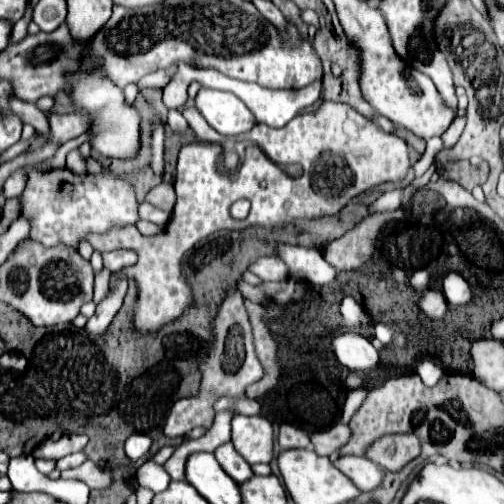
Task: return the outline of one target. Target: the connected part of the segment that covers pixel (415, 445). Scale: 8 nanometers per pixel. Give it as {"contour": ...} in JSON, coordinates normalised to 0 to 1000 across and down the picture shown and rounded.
{"contour":[[[766,863],[750,871],[730,895],[726,907],[754,923],[766,935],[794,935],[813,915],[833,903],[833,871],[825,863]]]}

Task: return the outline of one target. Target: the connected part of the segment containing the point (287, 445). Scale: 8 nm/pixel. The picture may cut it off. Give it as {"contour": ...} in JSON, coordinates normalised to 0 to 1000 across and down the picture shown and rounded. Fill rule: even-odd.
{"contour":[[[560,843],[560,847],[556,847],[552,883],[556,883],[563,895],[567,895],[567,891],[619,891],[615,879],[619,879],[615,867],[611,867],[599,851],[591,851],[591,847],[583,847],[583,843]]]}

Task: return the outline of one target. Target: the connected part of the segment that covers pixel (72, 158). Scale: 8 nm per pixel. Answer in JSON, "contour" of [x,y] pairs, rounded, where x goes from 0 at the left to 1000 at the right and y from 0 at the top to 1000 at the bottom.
{"contour":[[[147,296],[147,300],[135,304],[135,312],[131,312],[131,331],[135,331],[143,343],[151,343],[151,347],[171,343],[171,315],[167,315],[167,308],[159,304],[159,296]]]}

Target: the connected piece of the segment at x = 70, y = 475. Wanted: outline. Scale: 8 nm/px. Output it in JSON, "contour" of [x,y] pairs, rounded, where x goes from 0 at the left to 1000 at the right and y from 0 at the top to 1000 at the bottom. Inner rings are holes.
{"contour":[[[167,915],[159,927],[123,935],[119,946],[123,950],[163,950],[163,942],[175,942],[175,966],[181,970],[206,970],[222,958],[222,937],[190,927],[183,915]]]}

